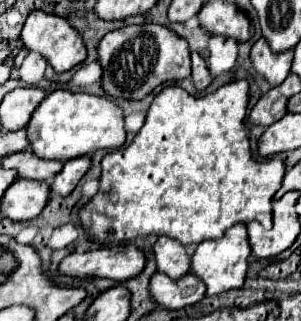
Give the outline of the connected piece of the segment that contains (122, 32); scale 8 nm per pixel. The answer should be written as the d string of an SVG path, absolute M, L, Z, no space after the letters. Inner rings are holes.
M142 23L124 25L110 31L98 43L98 63L102 65L102 89L112 99L144 99L158 85L190 77L190 51L186 39L178 37L164 25ZM138 37L138 57L134 43Z

